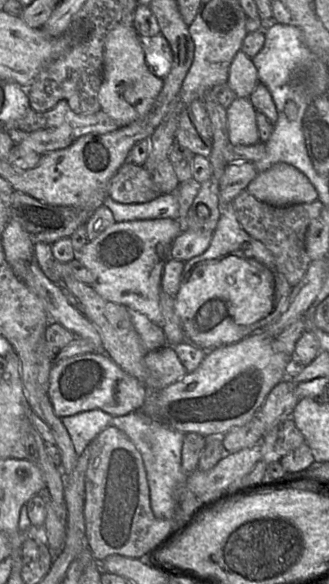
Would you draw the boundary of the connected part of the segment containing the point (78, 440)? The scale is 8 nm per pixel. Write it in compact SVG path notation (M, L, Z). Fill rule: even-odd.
M93 409L60 419L69 433L77 456L80 456L85 447L111 425L113 416L100 409Z

